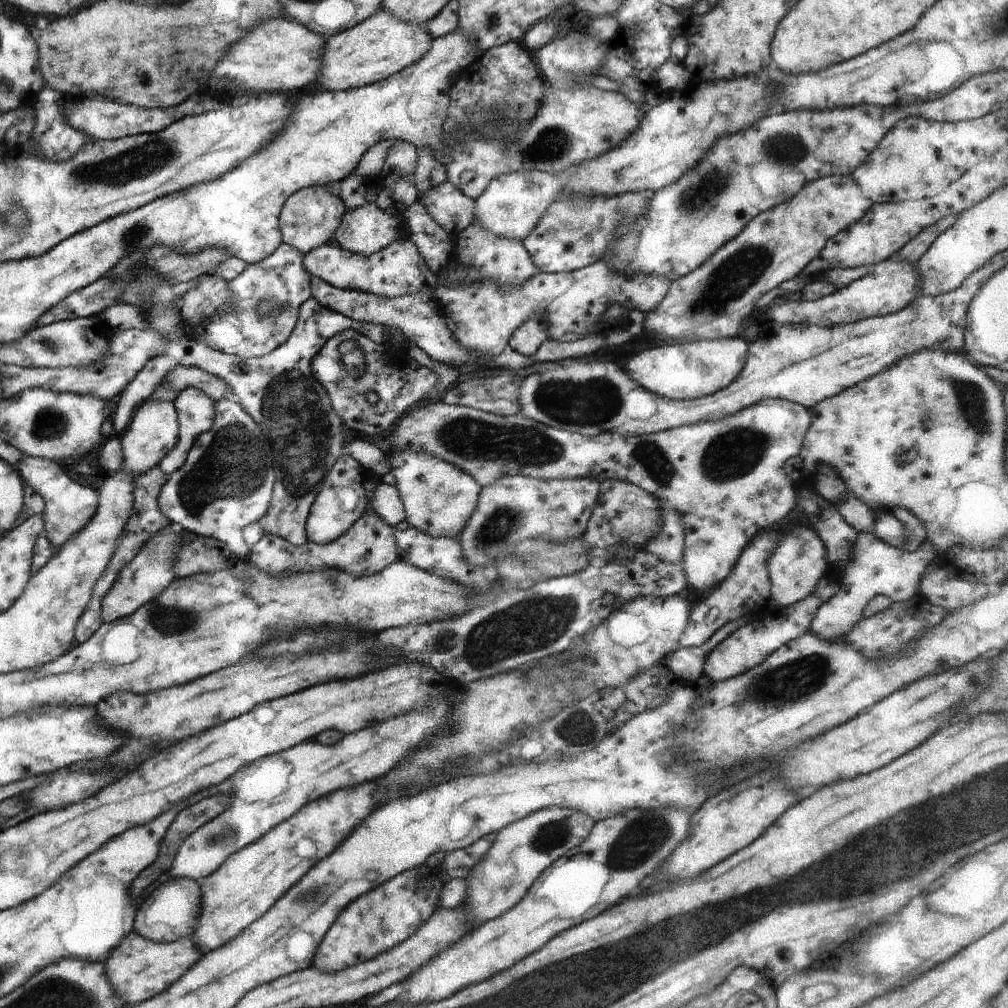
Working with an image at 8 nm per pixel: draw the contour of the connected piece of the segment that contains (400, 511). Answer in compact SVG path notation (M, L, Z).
M382 482L375 488L374 494L368 496L368 507L371 507L386 524L394 528L407 518L398 490L395 486Z

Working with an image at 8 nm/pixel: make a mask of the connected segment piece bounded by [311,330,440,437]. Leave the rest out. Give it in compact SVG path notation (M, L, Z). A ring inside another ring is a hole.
M344 330L344 332L340 332L340 334L330 338L312 360L312 373L324 388L326 396L328 396L336 416L342 420L342 426L345 430L351 429L362 432L368 437L386 432L412 408L413 404L416 404L417 401L422 401L422 398L428 396L440 382L438 374L428 370L426 366L419 365L414 370L412 368L408 370L408 376L404 378L404 384L402 384L402 392L396 392L400 378L398 378L398 374L388 374L388 366L384 362L385 347L386 345L384 344L372 342L370 338L366 338L356 330ZM366 360L372 360L372 374L370 376L366 374ZM370 390L376 390L376 394L379 396L379 402L371 406L367 404L367 394Z

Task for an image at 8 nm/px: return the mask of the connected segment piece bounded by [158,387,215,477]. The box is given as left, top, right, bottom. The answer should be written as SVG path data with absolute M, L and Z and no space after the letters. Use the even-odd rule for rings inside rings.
M190 387L176 396L173 404L179 424L178 443L158 464L158 468L168 477L182 467L198 436L212 428L215 418L215 402L204 392Z

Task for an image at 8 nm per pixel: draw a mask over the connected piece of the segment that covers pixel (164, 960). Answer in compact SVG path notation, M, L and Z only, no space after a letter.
M132 930L103 964L106 977L121 1000L127 1005L136 1005L166 991L166 988L179 980L180 976L188 968L192 968L192 964L196 964L203 954L196 948L192 936L168 943L153 942Z

